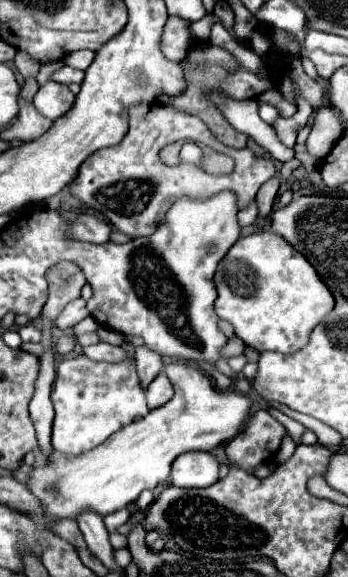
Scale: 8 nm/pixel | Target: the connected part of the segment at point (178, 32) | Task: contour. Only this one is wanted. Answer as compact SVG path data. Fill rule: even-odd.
M169 17L167 19L167 29L163 33L163 41L161 41L161 49L163 55L171 61L183 61L187 57L187 51L191 47L191 39L189 39L189 19L183 17Z

